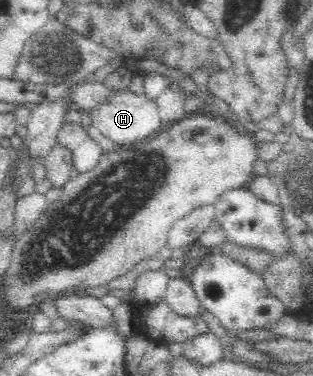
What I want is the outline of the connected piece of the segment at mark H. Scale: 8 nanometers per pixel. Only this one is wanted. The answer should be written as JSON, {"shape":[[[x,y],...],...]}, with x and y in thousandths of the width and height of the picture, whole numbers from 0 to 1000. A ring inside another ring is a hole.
{"shape":[[[412,239],[361,247],[332,274],[288,290],[284,306],[297,335],[316,343],[332,364],[387,391],[412,391],[438,375],[495,367],[530,338],[514,322],[498,269]]]}

